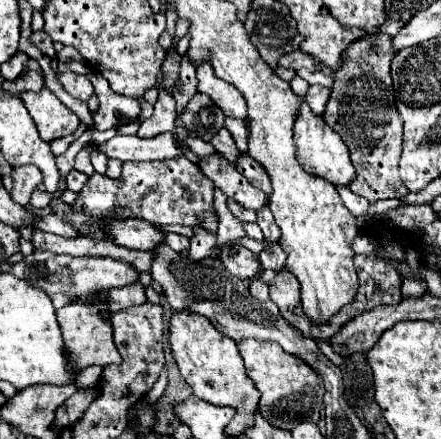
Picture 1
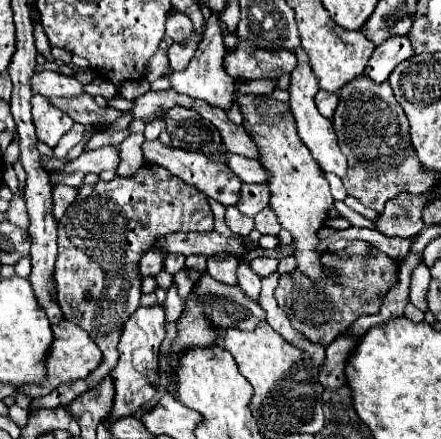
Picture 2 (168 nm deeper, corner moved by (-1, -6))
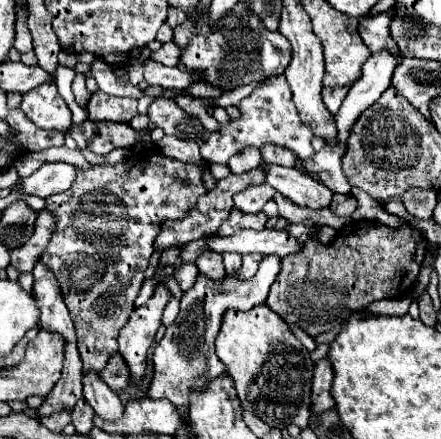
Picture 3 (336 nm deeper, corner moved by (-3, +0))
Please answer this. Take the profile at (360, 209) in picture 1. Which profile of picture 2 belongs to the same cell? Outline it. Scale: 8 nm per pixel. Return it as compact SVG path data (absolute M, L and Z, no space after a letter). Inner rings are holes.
M325 174L325 178L327 178L329 184L331 184L331 194L333 194L333 198L335 198L335 200L343 200L343 198L347 196L347 192L345 192L345 188L343 188L341 178L335 176L335 174Z

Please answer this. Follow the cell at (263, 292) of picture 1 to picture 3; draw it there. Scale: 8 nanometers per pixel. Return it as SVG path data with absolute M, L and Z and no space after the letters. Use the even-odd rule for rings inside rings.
M225 252L225 254L223 254L223 264L225 264L227 274L235 274L235 272L241 268L241 254Z

